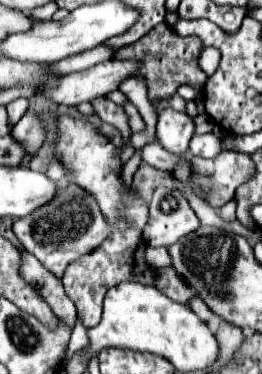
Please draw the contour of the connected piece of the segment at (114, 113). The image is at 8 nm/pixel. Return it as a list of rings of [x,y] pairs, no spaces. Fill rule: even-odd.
[[[93,99],[93,105],[95,105],[95,111],[97,115],[103,119],[103,121],[109,121],[113,127],[119,129],[119,133],[123,135],[123,149],[121,149],[121,159],[123,163],[127,159],[131,159],[131,155],[135,153],[133,145],[131,145],[131,129],[129,129],[129,117],[125,113],[123,107],[115,105],[113,101],[109,99]]]

